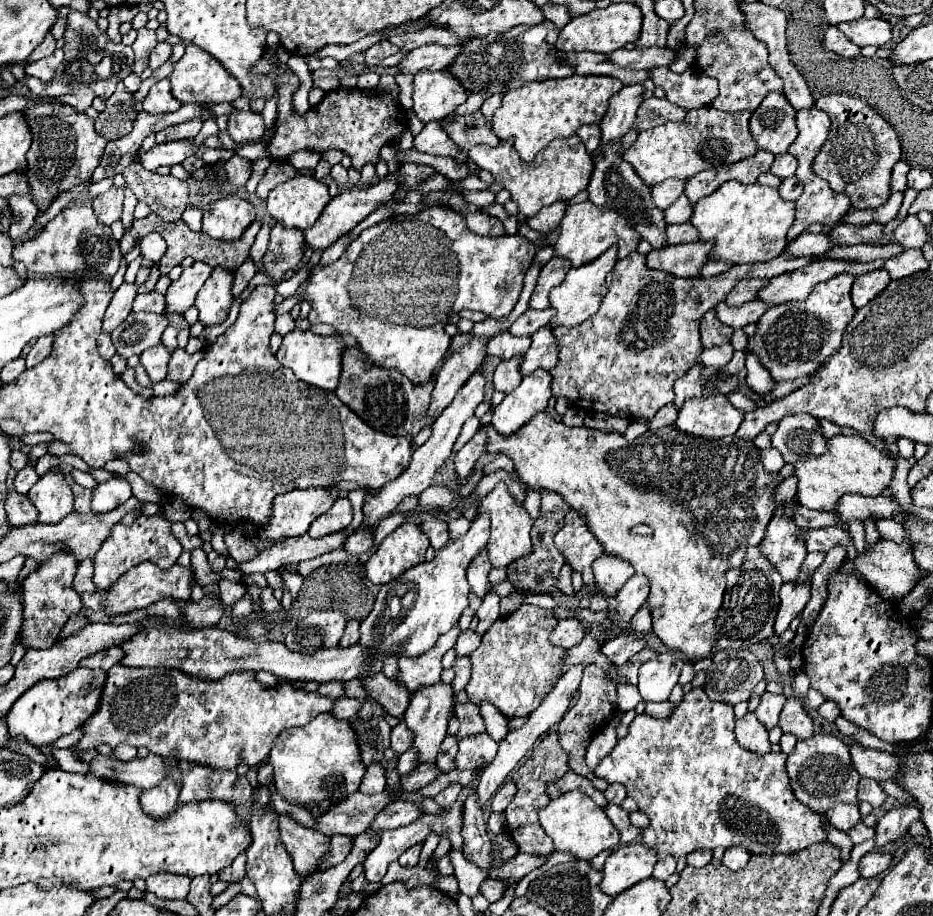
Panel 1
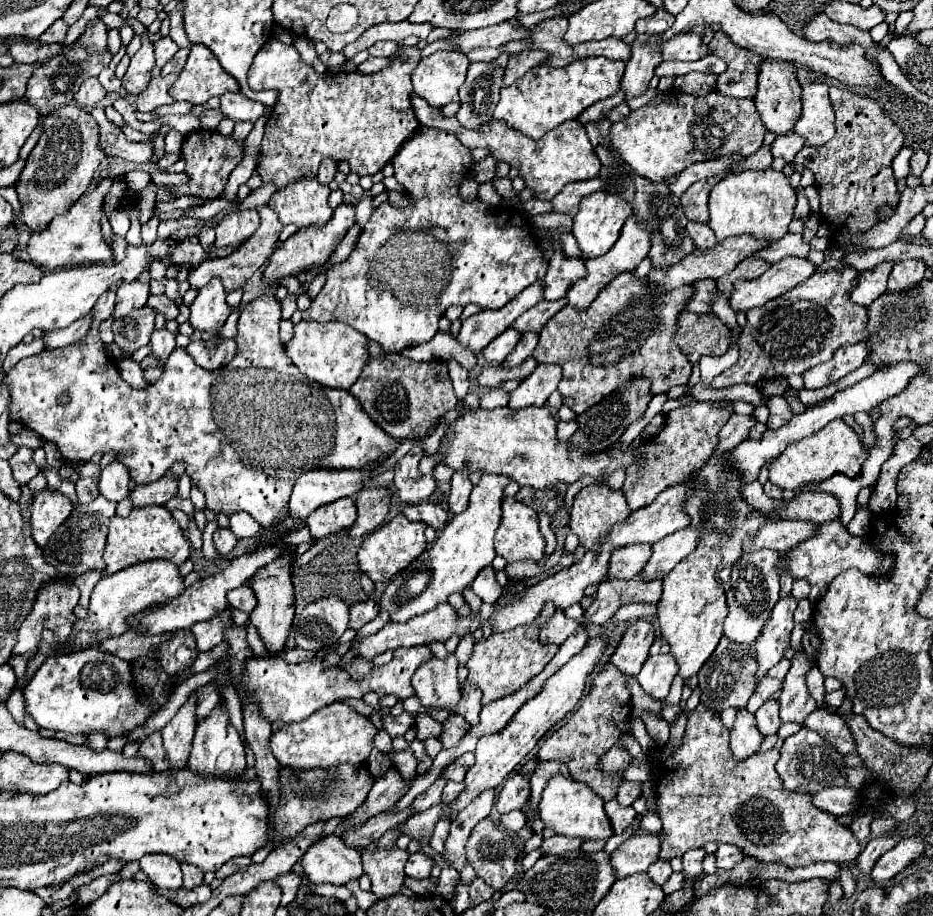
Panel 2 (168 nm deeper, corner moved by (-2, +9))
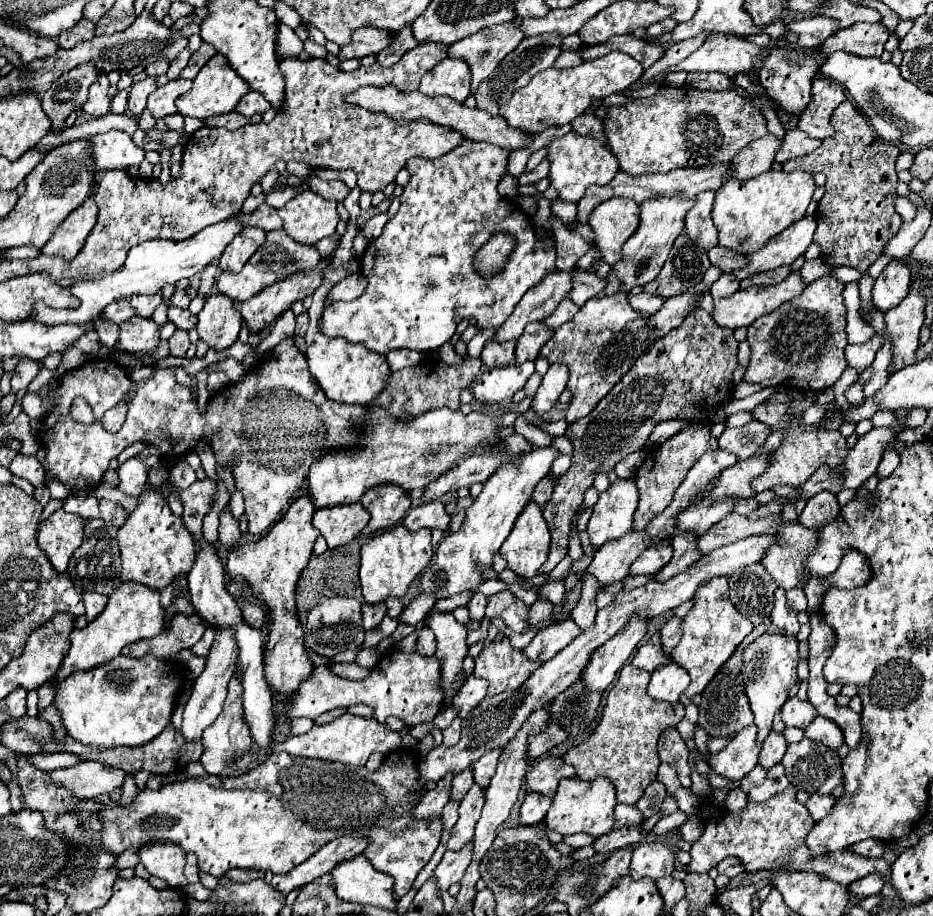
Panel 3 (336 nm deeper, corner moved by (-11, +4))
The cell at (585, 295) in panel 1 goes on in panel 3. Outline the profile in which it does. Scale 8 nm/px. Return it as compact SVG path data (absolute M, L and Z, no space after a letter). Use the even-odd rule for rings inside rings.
M680 196L652 198L640 204L640 226L632 234L632 238L628 238L628 242L624 244L624 258L612 266L610 274L606 276L606 288L598 296L608 296L614 292L630 292L634 286L644 286L646 282L654 280L662 270L674 240L682 234L684 216L692 206L694 206L694 198L686 200Z

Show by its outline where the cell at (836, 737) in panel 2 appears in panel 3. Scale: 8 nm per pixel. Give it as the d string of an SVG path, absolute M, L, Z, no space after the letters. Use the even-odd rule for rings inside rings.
M822 716L814 718L812 724L810 724L804 732L806 732L808 738L818 740L818 742L822 742L824 746L828 746L828 748L832 748L832 750L838 750L838 748L844 744L844 734L842 734L842 730L840 730L832 720L822 718Z

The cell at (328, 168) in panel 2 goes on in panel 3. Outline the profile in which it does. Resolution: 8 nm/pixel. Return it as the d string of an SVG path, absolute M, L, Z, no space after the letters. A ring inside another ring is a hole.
M312 178L310 180L310 190L318 192L320 196L328 198L328 200L344 200L350 192L350 188L342 182L342 180L330 180L330 182L324 182L320 178Z

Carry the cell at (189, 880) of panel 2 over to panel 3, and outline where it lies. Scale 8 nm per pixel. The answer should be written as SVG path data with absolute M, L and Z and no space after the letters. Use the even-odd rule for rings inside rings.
M188 854L188 862L186 862L186 868L184 868L184 874L186 874L186 878L188 878L190 884L198 882L198 866L196 866L194 854Z

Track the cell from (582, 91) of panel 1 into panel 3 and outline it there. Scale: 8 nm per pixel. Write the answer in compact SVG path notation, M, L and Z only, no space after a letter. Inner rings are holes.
M610 52L604 58L582 62L576 68L554 70L548 68L538 72L524 88L520 88L506 104L500 106L500 116L506 118L508 126L520 128L528 134L538 134L550 126L562 126L584 114L592 102L602 100L610 94L622 94L630 88L642 74L642 66L638 60L624 52Z

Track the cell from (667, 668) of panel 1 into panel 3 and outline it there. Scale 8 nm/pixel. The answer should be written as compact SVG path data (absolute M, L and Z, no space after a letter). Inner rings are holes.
M670 662L670 664L658 666L652 672L648 694L654 700L676 704L684 694L684 690L688 688L688 684L690 684L690 676L686 674L686 670L682 670L682 666L678 666L676 662Z

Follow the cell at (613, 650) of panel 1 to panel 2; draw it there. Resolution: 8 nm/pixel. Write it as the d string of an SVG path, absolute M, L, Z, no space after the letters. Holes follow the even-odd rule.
M639 619L637 623L629 625L627 633L623 635L619 647L611 657L611 663L625 675L637 675L641 671L641 665L649 657L649 647L653 645L653 639L653 625L645 619Z

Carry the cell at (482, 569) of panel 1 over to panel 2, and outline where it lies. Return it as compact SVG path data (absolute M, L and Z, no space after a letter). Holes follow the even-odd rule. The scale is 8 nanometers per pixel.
M485 567L479 575L477 575L477 579L473 581L473 591L475 591L475 595L483 601L483 603L491 603L491 605L495 605L497 603L497 599L505 593L505 589L497 583L497 579L495 579L495 571L493 571L493 567Z

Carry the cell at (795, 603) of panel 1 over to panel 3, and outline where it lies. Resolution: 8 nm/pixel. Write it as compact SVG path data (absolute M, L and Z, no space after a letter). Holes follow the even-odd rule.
M762 634L744 650L744 666L742 676L746 680L746 696L750 700L750 708L754 712L754 724L758 726L758 744L764 742L768 732L772 730L772 718L782 708L788 698L788 690L796 684L796 666L800 662L798 640L794 636L784 634Z

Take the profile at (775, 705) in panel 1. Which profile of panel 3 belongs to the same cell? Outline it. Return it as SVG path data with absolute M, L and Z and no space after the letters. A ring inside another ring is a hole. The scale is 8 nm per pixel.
M772 730L766 738L766 742L762 744L762 752L760 752L760 758L758 762L764 766L764 768L770 768L774 766L776 762L782 760L784 752L786 752L786 740L784 740L784 734L782 732L776 732Z

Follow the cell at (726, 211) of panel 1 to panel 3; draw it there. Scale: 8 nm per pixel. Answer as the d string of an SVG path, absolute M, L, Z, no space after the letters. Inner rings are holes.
M768 170L752 180L724 182L716 190L712 218L718 228L718 242L738 254L750 254L762 248L772 236L780 234L804 216L814 194L812 174Z

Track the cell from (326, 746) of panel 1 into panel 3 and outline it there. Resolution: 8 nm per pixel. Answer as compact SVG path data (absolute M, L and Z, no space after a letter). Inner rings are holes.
M344 714L322 726L314 724L312 730L302 736L290 736L286 742L274 742L270 753L288 752L292 756L302 756L302 758L318 758L318 760L326 760L326 762L364 766L366 760L370 758L370 754L374 754L374 752L388 754L396 748L400 748L400 734L392 732L386 724L380 724L376 718Z

